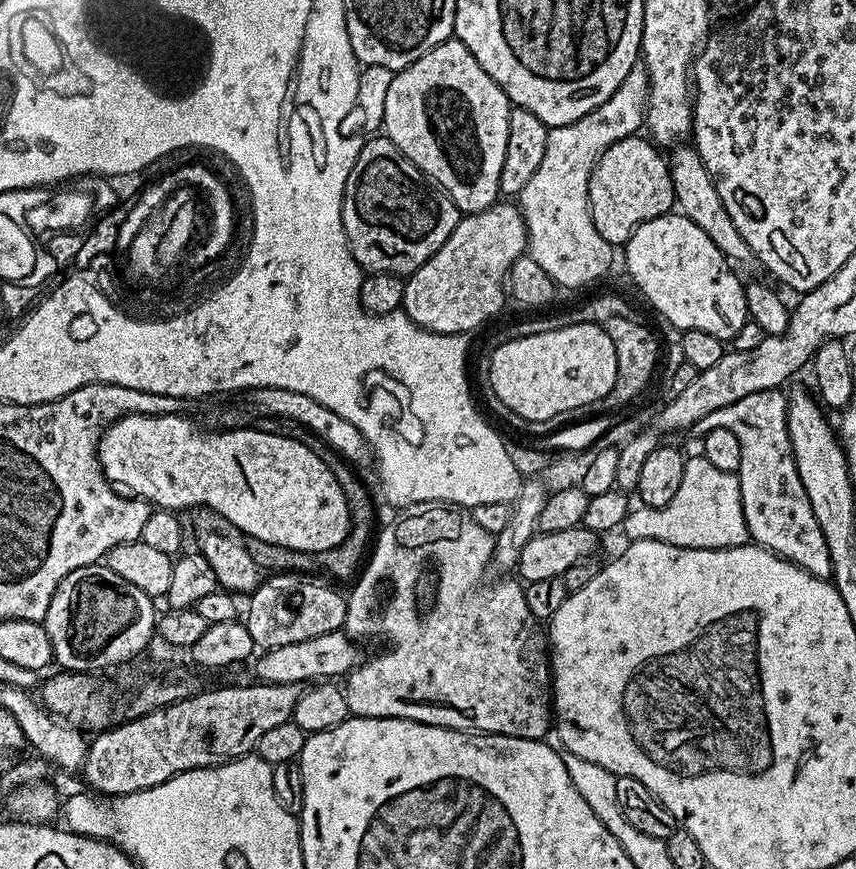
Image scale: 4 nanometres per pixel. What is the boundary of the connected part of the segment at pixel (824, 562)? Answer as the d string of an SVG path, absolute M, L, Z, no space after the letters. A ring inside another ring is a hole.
M781 389L758 390L758 394L738 398L734 406L722 406L722 410L706 414L706 418L696 424L694 432L702 438L710 430L725 428L737 436L738 446L742 446L738 479L744 486L760 484L760 500L745 498L742 502L751 543L768 548L775 556L797 564L810 574L828 578L832 574L830 550L822 526L818 526L818 518L814 518L814 510L810 510L806 486L802 486L802 478L798 478L798 466L794 462L786 426L787 409L788 399Z

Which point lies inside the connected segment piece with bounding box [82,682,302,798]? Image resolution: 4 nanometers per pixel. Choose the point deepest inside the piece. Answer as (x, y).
(206, 729)

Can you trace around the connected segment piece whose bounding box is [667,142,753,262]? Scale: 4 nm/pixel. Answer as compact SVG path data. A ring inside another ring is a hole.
M681 142L675 145L671 152L667 157L667 162L674 186L675 207L678 209L679 215L690 218L690 222L694 222L694 226L698 226L698 230L705 232L706 238L710 238L710 242L714 242L714 246L718 246L720 253L729 262L751 261L753 254L750 246L746 242L746 238L742 238L742 234L738 234L738 226L734 226L734 218L730 218L730 210L726 210L722 198L718 198L718 186L714 186L714 178L710 174L710 170L706 170L706 162L702 162L696 147L691 143Z

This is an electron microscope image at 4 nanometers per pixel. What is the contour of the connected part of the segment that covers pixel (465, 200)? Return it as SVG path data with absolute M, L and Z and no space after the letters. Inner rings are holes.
M449 38L434 50L422 54L418 62L393 75L386 94L386 114L382 125L389 140L402 150L414 166L418 166L437 184L461 213L481 212L497 203L502 178L502 158L506 158L506 134L510 130L513 105L498 82L478 66L478 58L466 50L462 41Z

